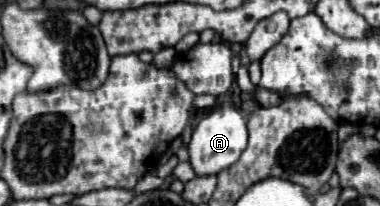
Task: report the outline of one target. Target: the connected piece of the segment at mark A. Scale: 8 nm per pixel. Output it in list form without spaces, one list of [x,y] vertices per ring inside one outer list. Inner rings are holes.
[[[230,101],[220,103],[214,107],[206,117],[200,119],[200,123],[194,127],[188,153],[190,153],[190,165],[196,175],[218,175],[220,171],[228,169],[232,163],[238,161],[242,151],[248,143],[248,131],[246,131],[246,117],[242,111],[238,111]]]

